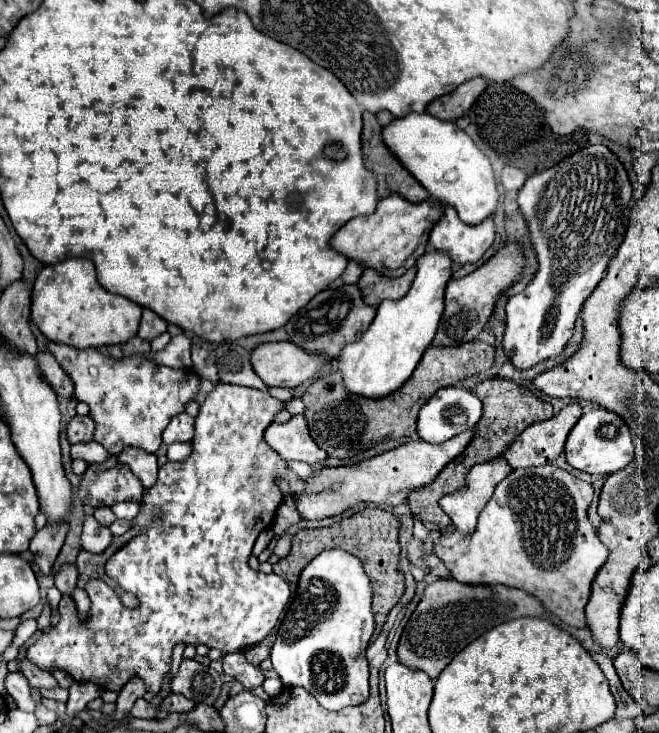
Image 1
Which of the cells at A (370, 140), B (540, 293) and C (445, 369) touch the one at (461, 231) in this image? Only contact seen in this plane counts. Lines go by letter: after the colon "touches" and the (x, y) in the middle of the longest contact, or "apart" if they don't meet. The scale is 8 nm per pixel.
A: apart
B: apart
C: apart

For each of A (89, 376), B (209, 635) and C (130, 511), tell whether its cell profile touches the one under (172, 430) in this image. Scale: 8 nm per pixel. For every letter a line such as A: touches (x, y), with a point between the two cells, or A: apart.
A: touches (168, 424)
B: touches (193, 429)
C: apart

